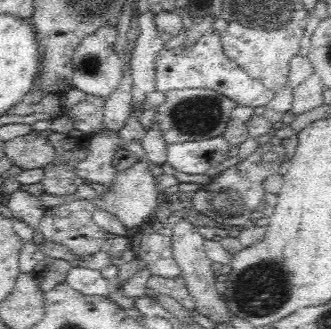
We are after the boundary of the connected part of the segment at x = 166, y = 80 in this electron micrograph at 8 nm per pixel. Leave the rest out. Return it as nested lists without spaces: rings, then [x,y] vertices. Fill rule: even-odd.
[[[215,29],[207,30],[198,44],[189,47],[189,51],[167,50],[165,47],[157,55],[156,83],[159,92],[167,94],[169,91],[185,89],[206,89],[217,91],[225,95],[238,105],[249,105],[255,109],[266,107],[274,96],[262,84],[251,80],[241,68],[229,62],[228,56],[223,53],[221,35]]]

